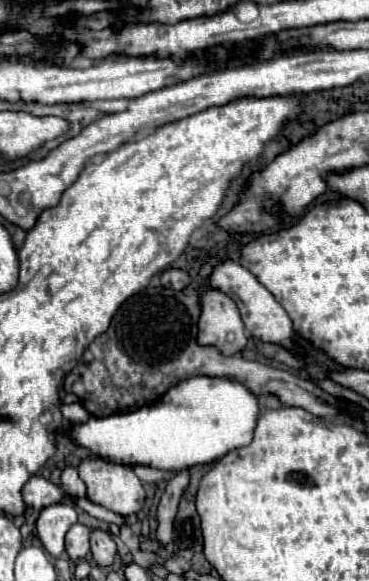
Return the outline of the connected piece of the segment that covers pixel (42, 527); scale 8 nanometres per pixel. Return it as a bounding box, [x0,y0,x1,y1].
[36,504,78,558]

